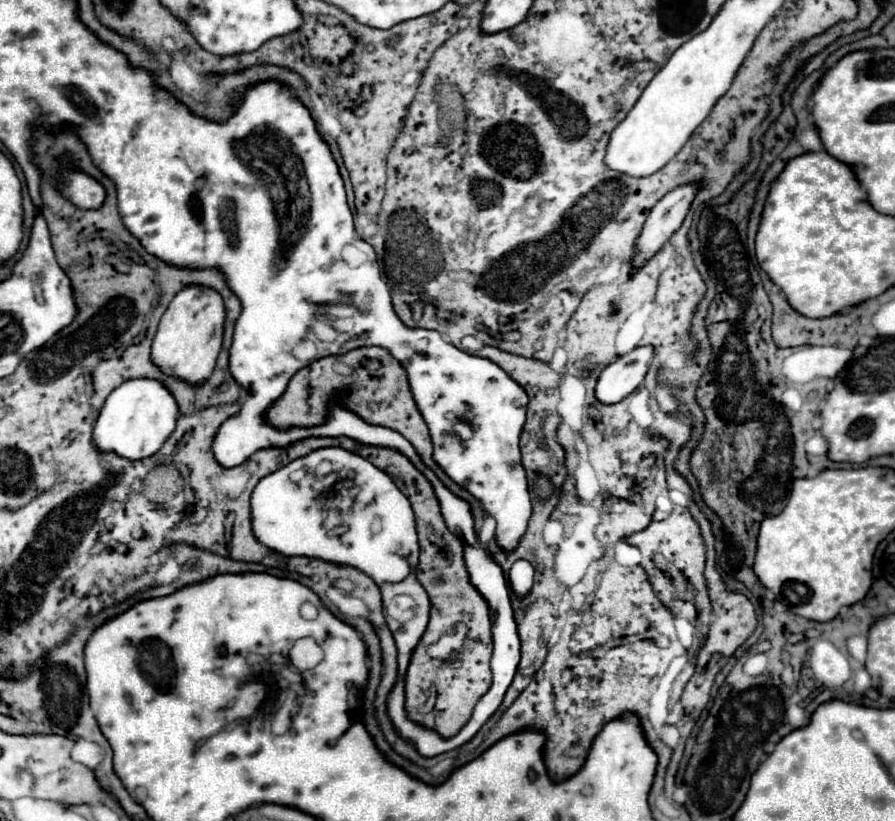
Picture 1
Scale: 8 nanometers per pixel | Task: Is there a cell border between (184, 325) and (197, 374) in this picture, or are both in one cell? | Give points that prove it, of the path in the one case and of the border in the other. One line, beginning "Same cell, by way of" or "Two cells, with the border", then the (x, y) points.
Same cell, by way of (198, 352)

